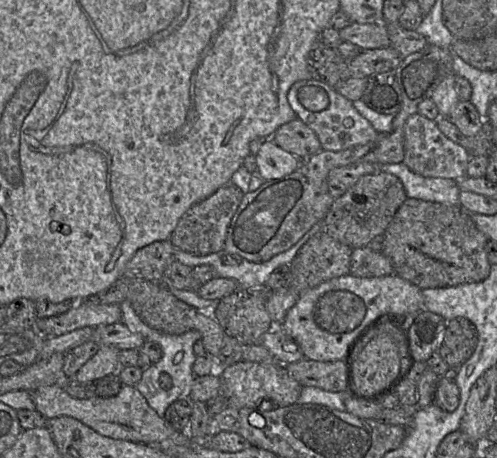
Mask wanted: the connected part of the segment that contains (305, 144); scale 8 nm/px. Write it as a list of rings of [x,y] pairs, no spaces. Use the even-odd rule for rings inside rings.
[[[298,118],[280,126],[265,138],[297,158],[309,158],[322,150],[315,132]]]

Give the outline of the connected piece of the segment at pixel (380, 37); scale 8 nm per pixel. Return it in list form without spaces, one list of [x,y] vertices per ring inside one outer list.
[[[384,22],[374,24],[352,23],[340,30],[339,35],[343,42],[350,42],[363,50],[390,46],[387,25]]]

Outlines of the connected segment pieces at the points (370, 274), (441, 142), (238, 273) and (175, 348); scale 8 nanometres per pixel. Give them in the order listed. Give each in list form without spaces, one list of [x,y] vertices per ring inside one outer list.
[[[368,247],[352,250],[350,274],[359,278],[379,278],[393,274],[389,260],[382,252],[375,252]]]
[[[415,113],[405,122],[402,162],[414,173],[427,178],[459,180],[467,177],[466,171],[470,158],[464,147],[451,141],[439,130],[436,121]]]
[[[324,220],[316,223],[304,236],[290,249],[280,253],[270,260],[262,263],[254,263],[243,259],[235,266],[224,265],[221,256],[226,252],[220,251],[205,256],[194,255],[180,249],[174,249],[174,260],[192,268],[209,265],[212,266],[218,278],[229,278],[236,280],[238,289],[250,289],[264,287],[270,274],[279,266],[290,264],[299,249],[315,234],[324,230]]]
[[[128,299],[119,304],[122,312],[121,322],[129,330],[141,334],[145,341],[157,343],[162,349],[161,359],[143,368],[141,380],[136,385],[139,392],[145,397],[149,406],[163,418],[168,406],[178,398],[186,394],[194,379],[193,364],[196,355],[193,346],[201,339],[201,333],[197,330],[190,330],[180,335],[167,335],[146,325],[137,315]]]

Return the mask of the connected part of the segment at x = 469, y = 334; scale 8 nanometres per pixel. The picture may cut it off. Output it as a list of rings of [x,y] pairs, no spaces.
[[[457,317],[446,322],[437,352],[458,373],[473,355],[478,344],[478,331],[466,318]]]

